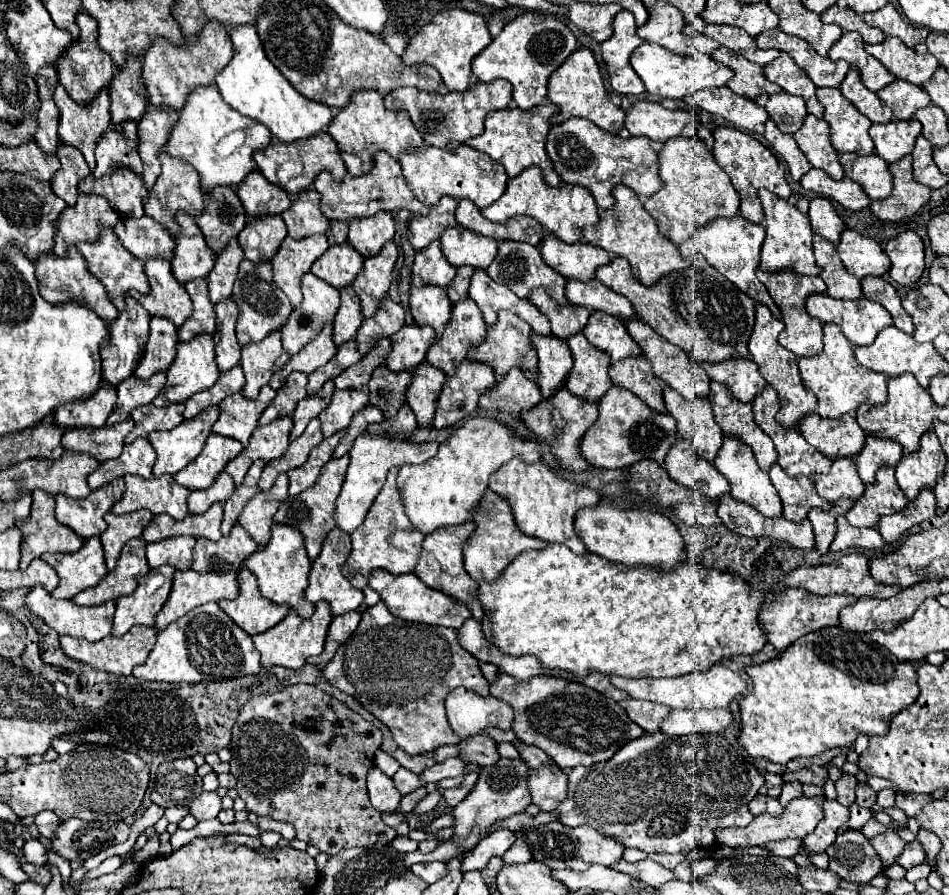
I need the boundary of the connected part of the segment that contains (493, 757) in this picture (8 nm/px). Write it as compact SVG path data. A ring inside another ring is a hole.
M477 734L473 738L465 738L465 742L459 742L459 754L465 758L465 762L479 764L479 766L491 766L499 760L499 754L495 750L495 740L491 740L485 734Z

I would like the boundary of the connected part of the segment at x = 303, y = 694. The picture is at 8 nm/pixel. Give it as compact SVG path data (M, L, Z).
M295 684L295 686L287 686L285 690L281 692L273 692L273 694L257 694L253 696L239 712L237 716L237 722L233 726L233 738L229 742L229 750L233 754L231 758L231 774L237 778L237 792L239 796L245 800L247 804L247 810L249 812L255 812L257 816L271 816L275 820L281 820L281 822L289 822L295 826L297 830L297 838L307 842L307 844L313 844L315 848L319 848L321 852L325 854L337 854L339 850L345 850L345 848L369 848L373 844L389 844L397 832L389 826L383 824L381 820L381 812L379 810L373 810L371 802L369 802L369 796L367 796L367 786L365 786L365 778L367 778L367 770L373 766L373 760L375 760L375 752L377 748L381 746L381 732L371 724L367 722L363 716L355 714L353 710L349 710L343 702L335 700L333 696L321 692L319 688L313 688L311 684Z

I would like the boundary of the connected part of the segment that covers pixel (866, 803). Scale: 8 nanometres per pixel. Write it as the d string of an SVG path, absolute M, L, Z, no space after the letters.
M857 784L855 794L857 794L857 800L855 802L859 806L863 806L863 808L871 808L877 802L877 792L873 788L869 788L867 784Z

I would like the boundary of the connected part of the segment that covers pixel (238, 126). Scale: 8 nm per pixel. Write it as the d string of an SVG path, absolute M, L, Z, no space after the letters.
M197 86L185 106L179 112L179 120L175 122L171 136L165 144L165 152L173 158L181 158L189 162L201 176L203 192L209 192L213 186L231 186L241 184L249 172L255 170L253 152L267 148L271 142L271 132L257 120L241 116L233 110L219 94L219 90L211 86Z

